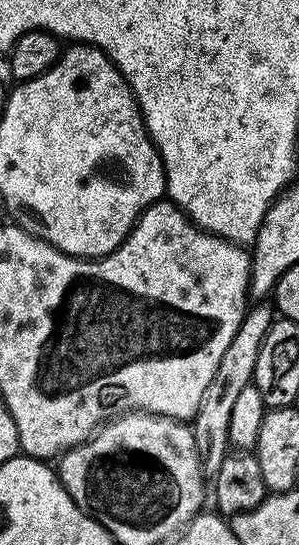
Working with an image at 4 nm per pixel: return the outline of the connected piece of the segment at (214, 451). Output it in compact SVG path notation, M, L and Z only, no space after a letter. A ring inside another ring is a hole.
M254 303L247 308L236 335L232 335L232 343L228 343L228 351L224 351L224 359L220 359L220 367L216 367L212 383L208 383L208 391L204 391L204 399L200 403L198 413L192 418L194 442L199 458L210 467L218 466L226 457L226 443L230 439L230 427L232 428L234 423L232 407L236 404L240 391L244 391L244 387L253 382L256 359L260 355L264 335L268 335L270 324L276 320L275 310L269 304L262 304L266 303Z

